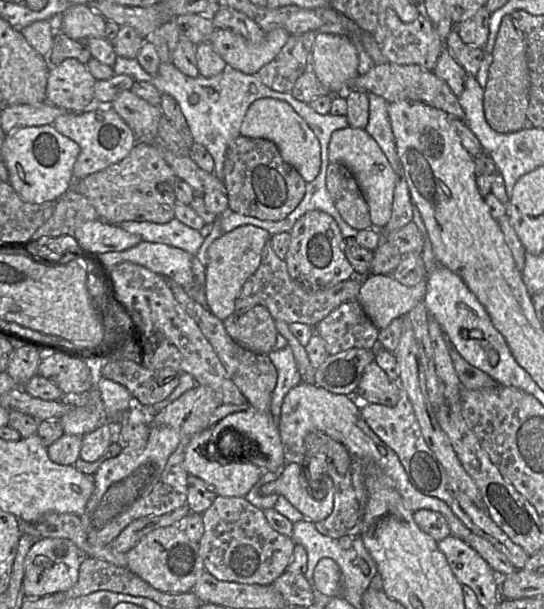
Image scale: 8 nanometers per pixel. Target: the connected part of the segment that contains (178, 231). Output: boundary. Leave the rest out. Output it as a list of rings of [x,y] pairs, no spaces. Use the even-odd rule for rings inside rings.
[[[173,218],[165,224],[124,221],[113,225],[131,234],[139,235],[142,241],[162,243],[176,247],[190,253],[192,256],[196,255],[204,238],[207,237],[212,230],[212,224],[204,224],[201,230],[195,230],[186,226],[176,218]]]

